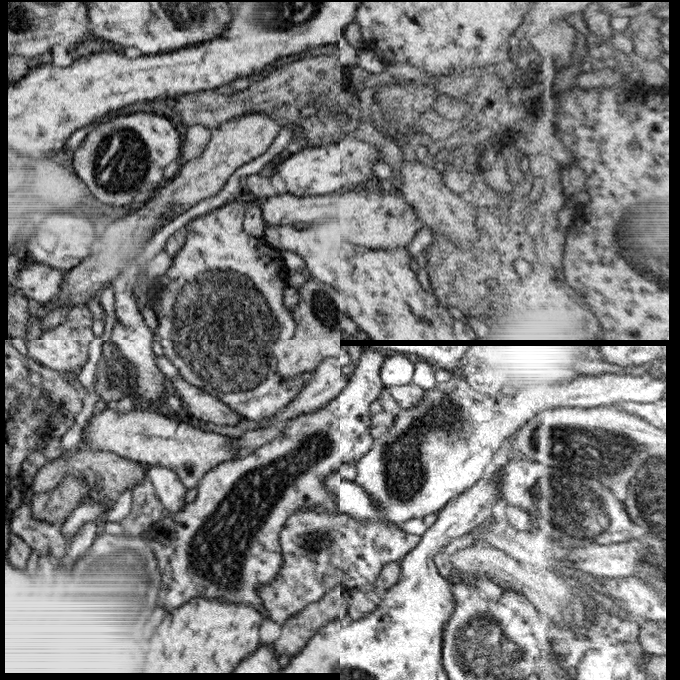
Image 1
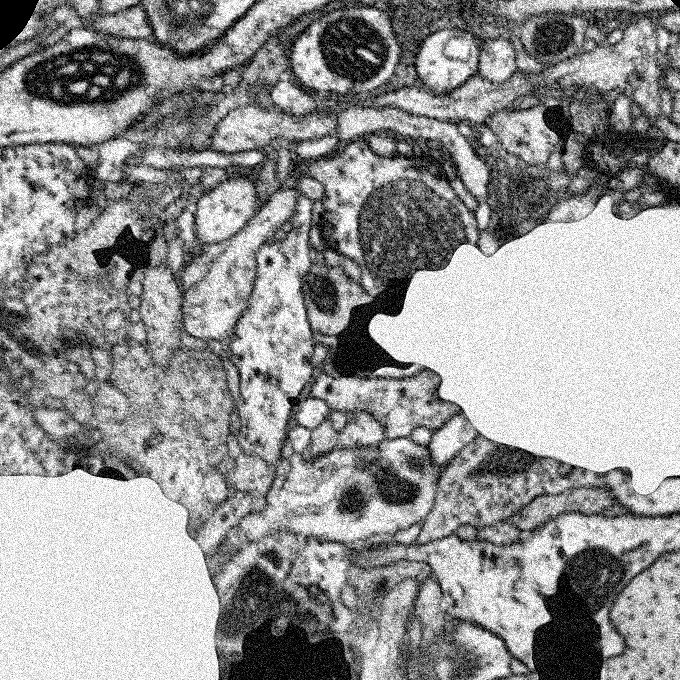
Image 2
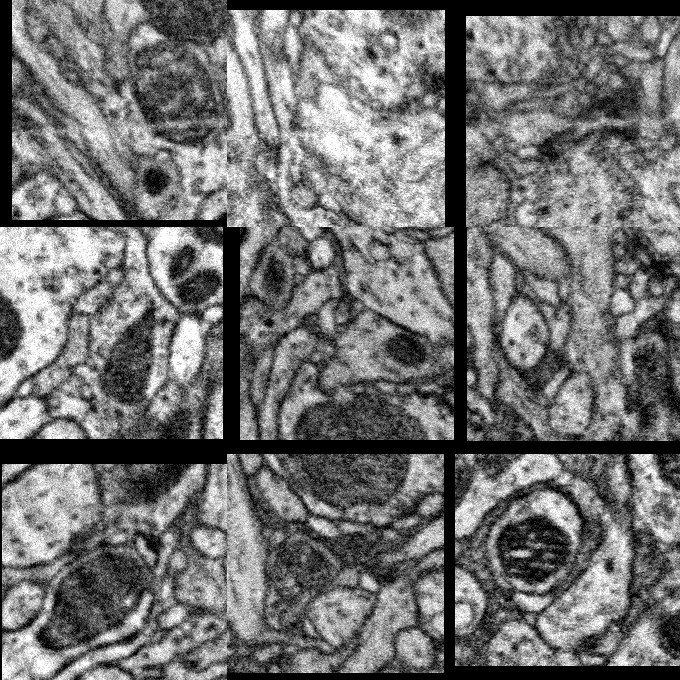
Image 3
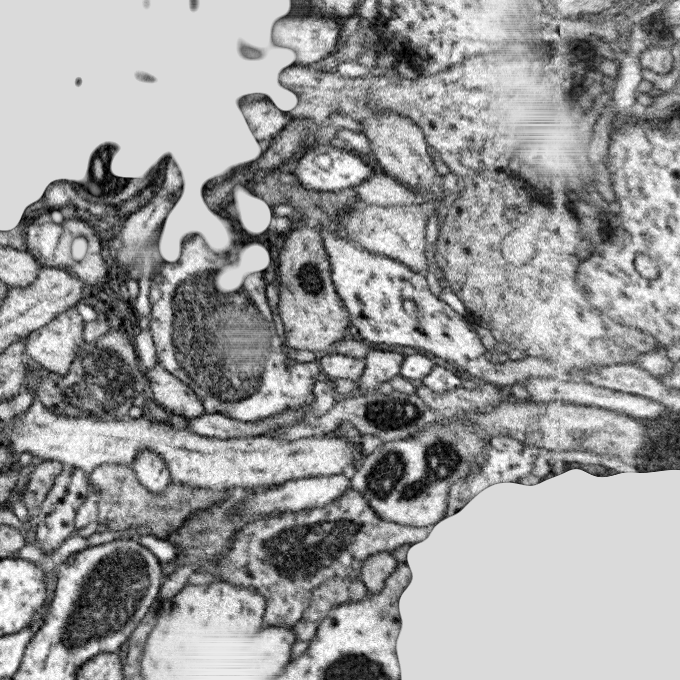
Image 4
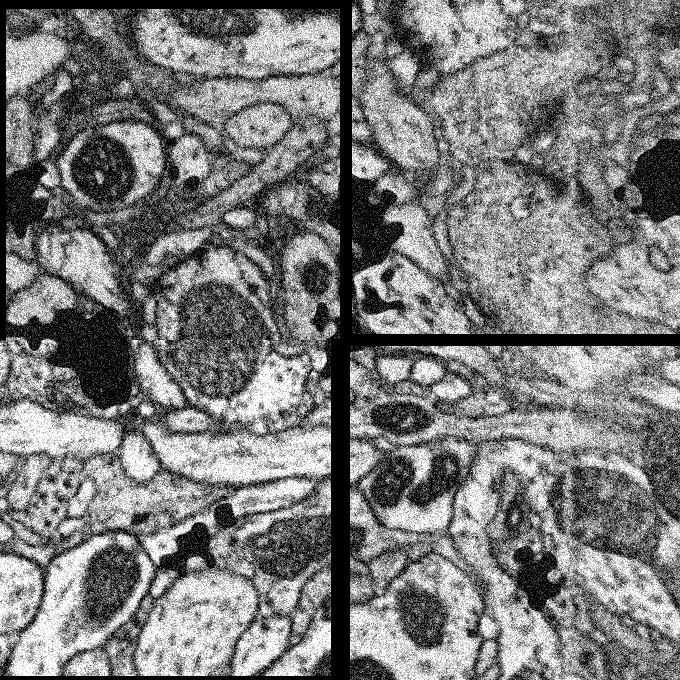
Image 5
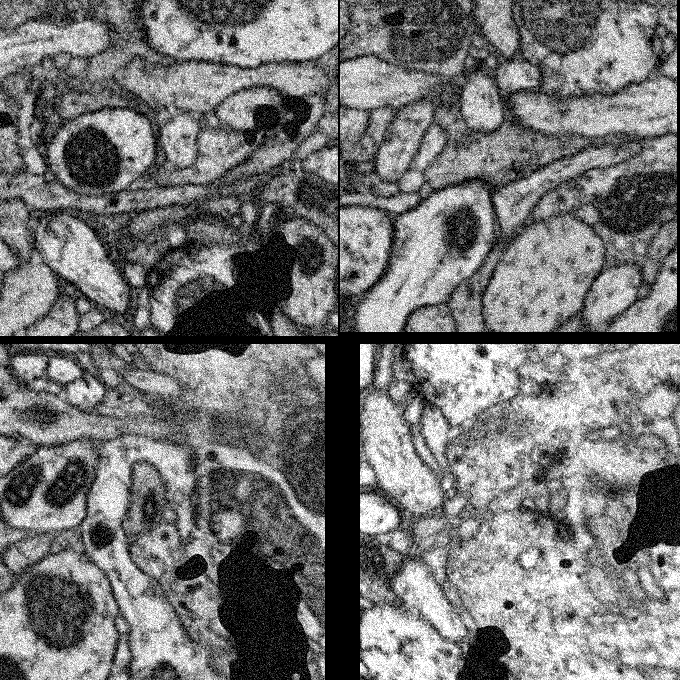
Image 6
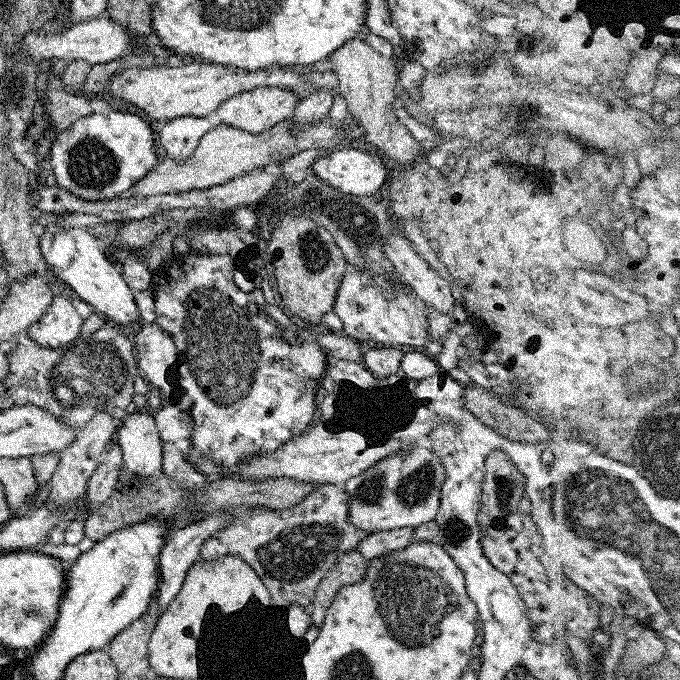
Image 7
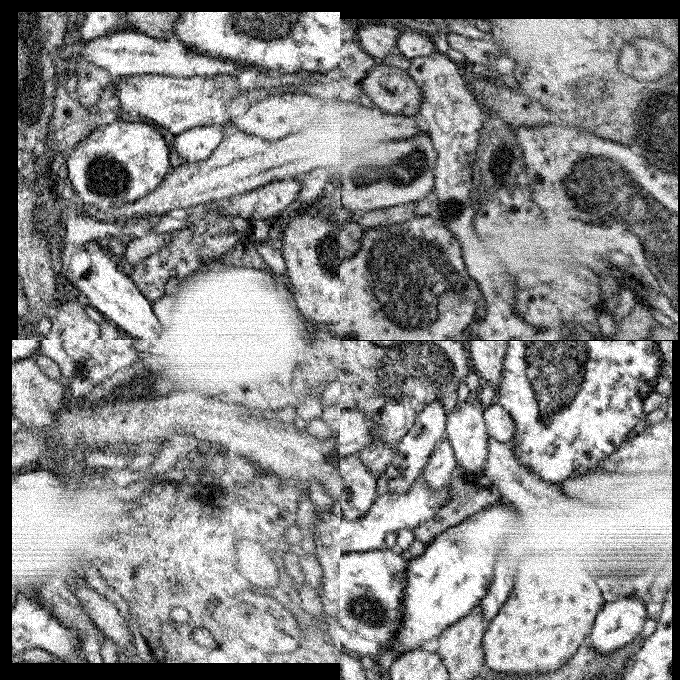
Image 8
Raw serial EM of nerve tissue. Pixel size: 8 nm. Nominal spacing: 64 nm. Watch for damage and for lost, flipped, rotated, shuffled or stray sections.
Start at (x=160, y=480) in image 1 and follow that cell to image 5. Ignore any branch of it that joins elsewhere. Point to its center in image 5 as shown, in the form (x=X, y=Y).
(x=138, y=458)

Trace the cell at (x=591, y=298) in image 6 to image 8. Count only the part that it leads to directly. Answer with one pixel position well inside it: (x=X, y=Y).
(x=622, y=620)

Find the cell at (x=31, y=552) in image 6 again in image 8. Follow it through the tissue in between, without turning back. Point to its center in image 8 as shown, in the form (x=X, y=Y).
(x=377, y=219)

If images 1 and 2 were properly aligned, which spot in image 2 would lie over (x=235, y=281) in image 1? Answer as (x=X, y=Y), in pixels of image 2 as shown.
(x=367, y=216)

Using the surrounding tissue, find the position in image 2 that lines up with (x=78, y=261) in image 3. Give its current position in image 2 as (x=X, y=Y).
(x=479, y=564)

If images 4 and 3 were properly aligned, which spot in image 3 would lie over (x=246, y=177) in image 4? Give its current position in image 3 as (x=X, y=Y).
(x=520, y=412)

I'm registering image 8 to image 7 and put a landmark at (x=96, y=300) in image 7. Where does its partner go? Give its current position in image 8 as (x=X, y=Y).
(x=113, y=311)

